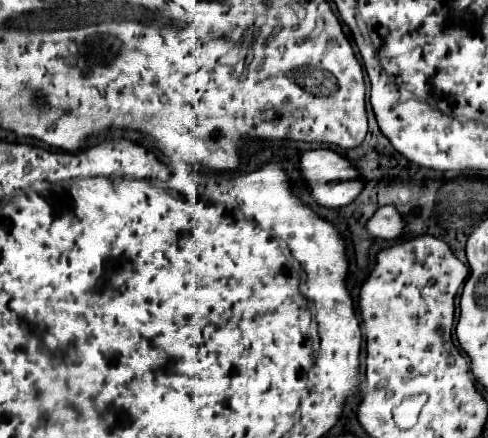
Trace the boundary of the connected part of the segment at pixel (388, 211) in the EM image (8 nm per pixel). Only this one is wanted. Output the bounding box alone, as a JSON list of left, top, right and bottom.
[367,206,407,240]

